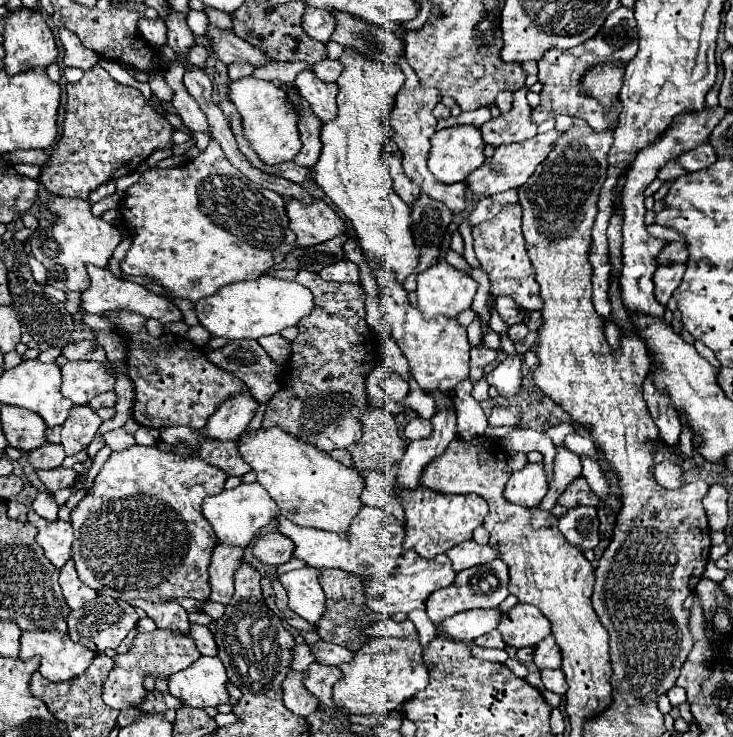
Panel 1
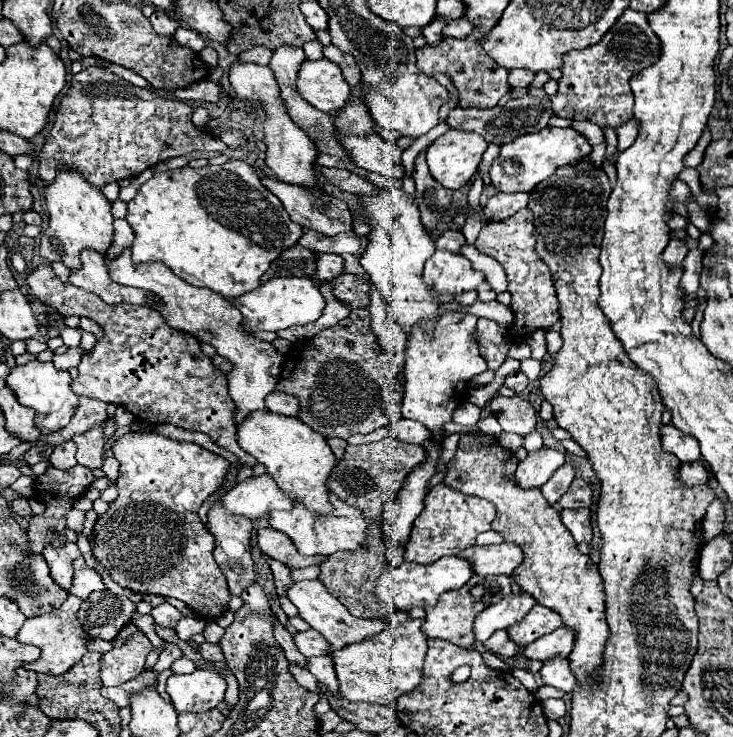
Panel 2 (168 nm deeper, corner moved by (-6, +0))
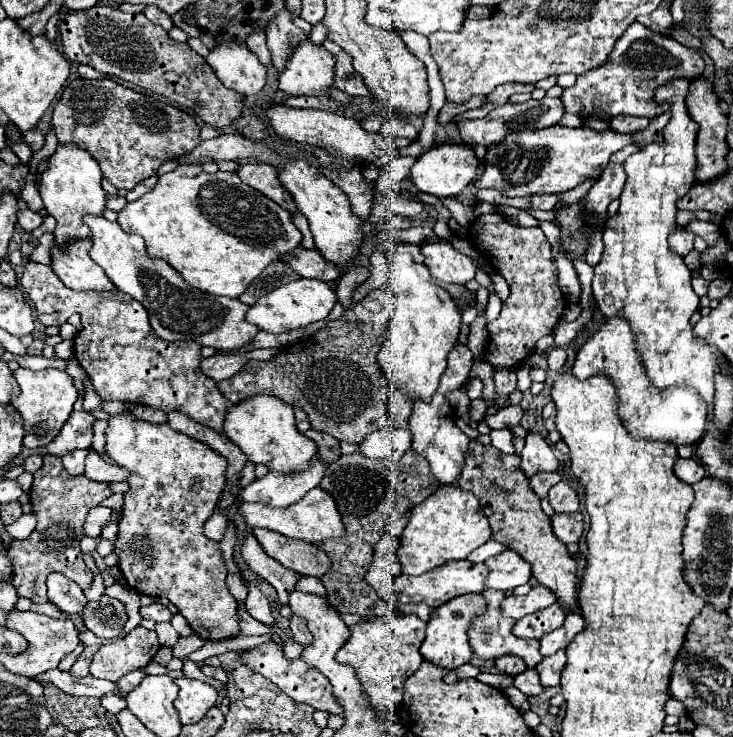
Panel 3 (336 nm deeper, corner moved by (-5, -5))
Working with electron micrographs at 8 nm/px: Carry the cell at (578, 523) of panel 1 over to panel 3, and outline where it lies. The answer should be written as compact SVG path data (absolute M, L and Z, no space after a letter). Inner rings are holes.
M554 513L550 517L550 521L552 521L554 535L562 543L578 543L578 539L584 531L582 513Z

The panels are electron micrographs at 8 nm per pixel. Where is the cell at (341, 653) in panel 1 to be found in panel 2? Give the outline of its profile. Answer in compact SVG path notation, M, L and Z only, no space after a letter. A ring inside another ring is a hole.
M307 630L307 632L297 632L293 636L299 652L307 658L313 656L327 656L327 652L331 650L331 644L323 638L323 634L319 634L317 630Z

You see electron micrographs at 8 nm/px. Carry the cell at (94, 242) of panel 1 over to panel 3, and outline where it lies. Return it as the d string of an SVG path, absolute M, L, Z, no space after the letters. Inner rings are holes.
M74 143L58 145L54 155L48 157L48 167L40 175L40 197L46 211L58 221L54 237L56 245L68 243L68 239L90 239L90 229L82 223L82 215L102 215L106 209L106 193L100 187L102 171L98 161Z

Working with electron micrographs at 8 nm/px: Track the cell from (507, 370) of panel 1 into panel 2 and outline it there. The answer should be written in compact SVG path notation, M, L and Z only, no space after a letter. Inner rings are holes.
M521 370L511 372L511 374L505 378L505 386L507 386L507 388L511 388L511 390L515 390L517 394L519 394L519 392L523 392L523 390L527 388L527 384L529 384L529 378L527 378Z

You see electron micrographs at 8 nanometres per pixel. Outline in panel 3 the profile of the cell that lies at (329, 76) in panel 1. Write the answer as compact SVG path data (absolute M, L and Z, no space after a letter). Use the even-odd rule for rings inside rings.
M326 39L322 45L326 47L326 51L330 51L336 57L336 65L334 65L336 77L334 77L334 85L338 89L350 93L350 95L370 95L370 91L364 85L362 77L354 71L350 55L346 55L346 51L342 51L342 47L338 47L330 39Z

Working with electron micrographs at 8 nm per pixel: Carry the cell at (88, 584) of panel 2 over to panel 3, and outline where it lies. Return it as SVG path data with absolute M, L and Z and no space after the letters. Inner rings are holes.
M44 455L44 465L34 473L34 483L30 489L30 505L38 523L32 535L24 541L12 541L8 547L8 559L12 561L14 587L20 597L30 599L32 603L43 604L47 597L46 577L51 572L62 573L68 579L76 581L84 591L92 583L92 571L84 563L80 551L80 539L84 537L84 521L92 507L100 505L106 497L112 495L108 483L98 483L86 475L70 475L58 455Z

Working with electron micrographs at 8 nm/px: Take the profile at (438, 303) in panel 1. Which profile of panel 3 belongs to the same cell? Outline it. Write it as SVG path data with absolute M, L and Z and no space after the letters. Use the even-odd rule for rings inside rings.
M448 241L426 243L420 247L424 255L424 263L430 269L432 277L444 283L466 285L474 279L476 267L472 259L460 251L456 251Z

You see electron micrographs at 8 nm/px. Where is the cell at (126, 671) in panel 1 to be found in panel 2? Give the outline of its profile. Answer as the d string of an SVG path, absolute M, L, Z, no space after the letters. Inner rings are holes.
M137 632L121 648L113 648L111 652L103 654L103 686L119 686L139 676L145 668L145 658L151 650L151 642L141 632Z

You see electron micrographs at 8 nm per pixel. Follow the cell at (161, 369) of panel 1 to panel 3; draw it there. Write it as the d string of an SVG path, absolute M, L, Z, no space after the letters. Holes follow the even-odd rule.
M28 263L24 267L20 285L28 293L28 297L34 301L38 319L42 325L56 325L60 327L66 323L66 319L72 313L78 313L82 319L82 329L74 337L74 357L88 373L90 381L96 387L96 393L104 401L134 401L142 405L150 405L156 409L162 409L166 413L174 409L182 409L188 417L196 419L202 425L208 425L216 431L222 431L222 423L226 417L226 409L232 405L216 387L212 379L206 379L206 375L200 373L200 347L194 341L174 341L168 343L164 339L158 339L154 329L148 323L148 313L136 299L130 299L130 295L124 295L122 291L72 291L66 287L58 275L52 271L50 265L40 263Z

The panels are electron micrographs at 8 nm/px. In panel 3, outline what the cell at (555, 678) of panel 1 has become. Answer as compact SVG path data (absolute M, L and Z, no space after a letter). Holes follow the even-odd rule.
M560 649L560 651L556 651L554 655L546 657L546 659L536 667L536 671L540 673L542 685L544 685L544 687L556 687L556 685L560 685L560 673L562 673L564 665L566 665L566 653L564 653L564 649Z

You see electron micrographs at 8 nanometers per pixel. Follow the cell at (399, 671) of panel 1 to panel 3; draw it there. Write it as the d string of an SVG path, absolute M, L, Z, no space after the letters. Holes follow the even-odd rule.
M390 613L356 623L350 627L350 633L350 639L340 647L336 659L354 667L374 707L398 707L402 703L404 681L422 665L418 647L426 637L426 623L422 623L422 619L418 619L418 615L414 613Z

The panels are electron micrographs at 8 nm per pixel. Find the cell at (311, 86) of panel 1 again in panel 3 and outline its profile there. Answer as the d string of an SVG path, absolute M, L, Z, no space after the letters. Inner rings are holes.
M306 37L292 51L292 55L286 61L286 69L280 73L280 91L284 91L290 97L298 95L324 97L332 85L334 85L334 57L322 45L314 45L310 37Z

